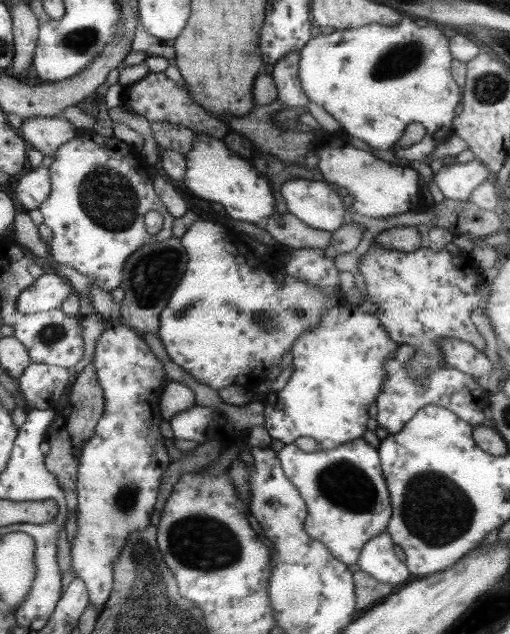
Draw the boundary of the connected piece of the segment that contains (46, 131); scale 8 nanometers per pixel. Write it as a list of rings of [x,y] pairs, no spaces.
[[[34,116],[22,125],[22,138],[43,156],[54,155],[65,142],[72,141],[80,132],[64,116]]]

